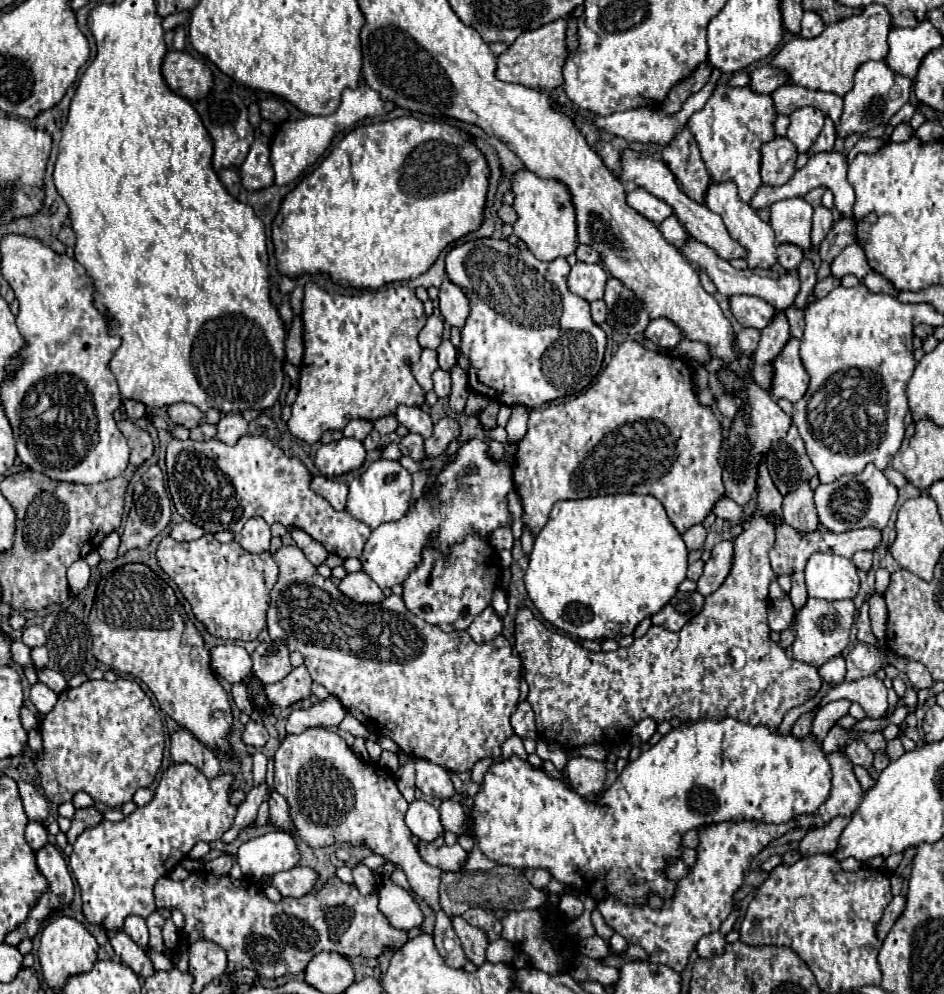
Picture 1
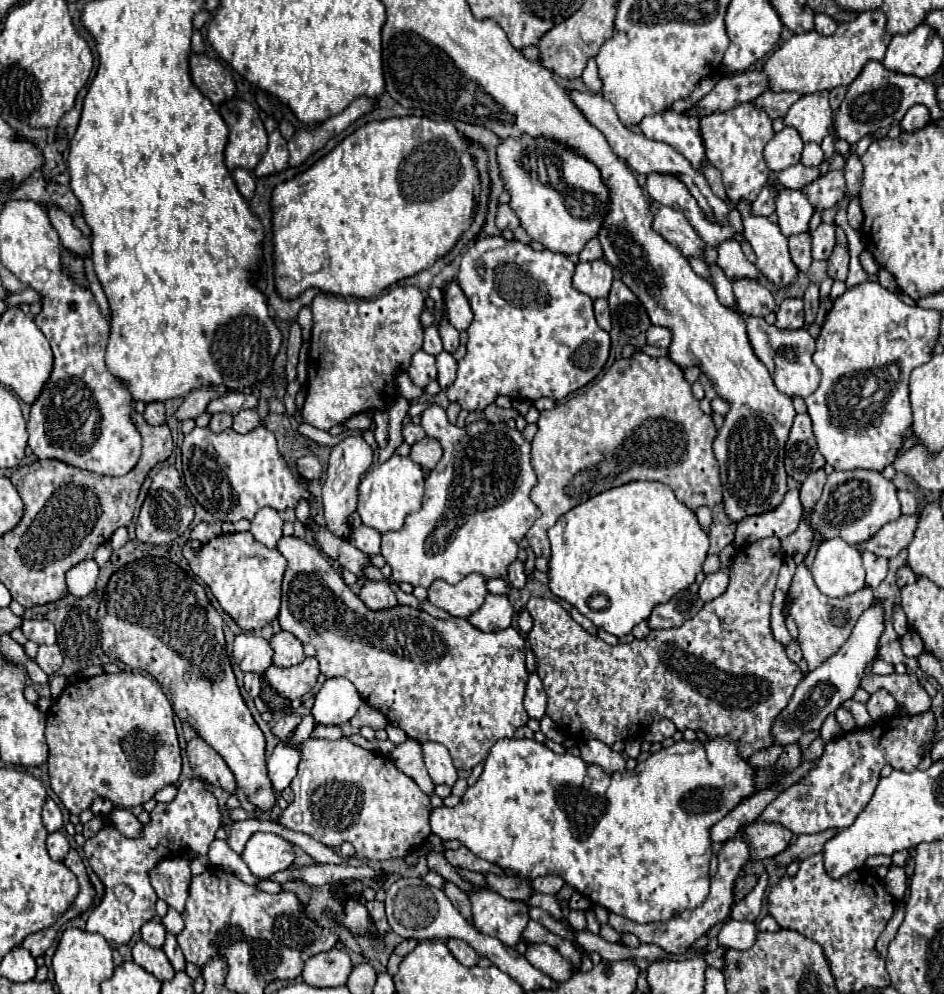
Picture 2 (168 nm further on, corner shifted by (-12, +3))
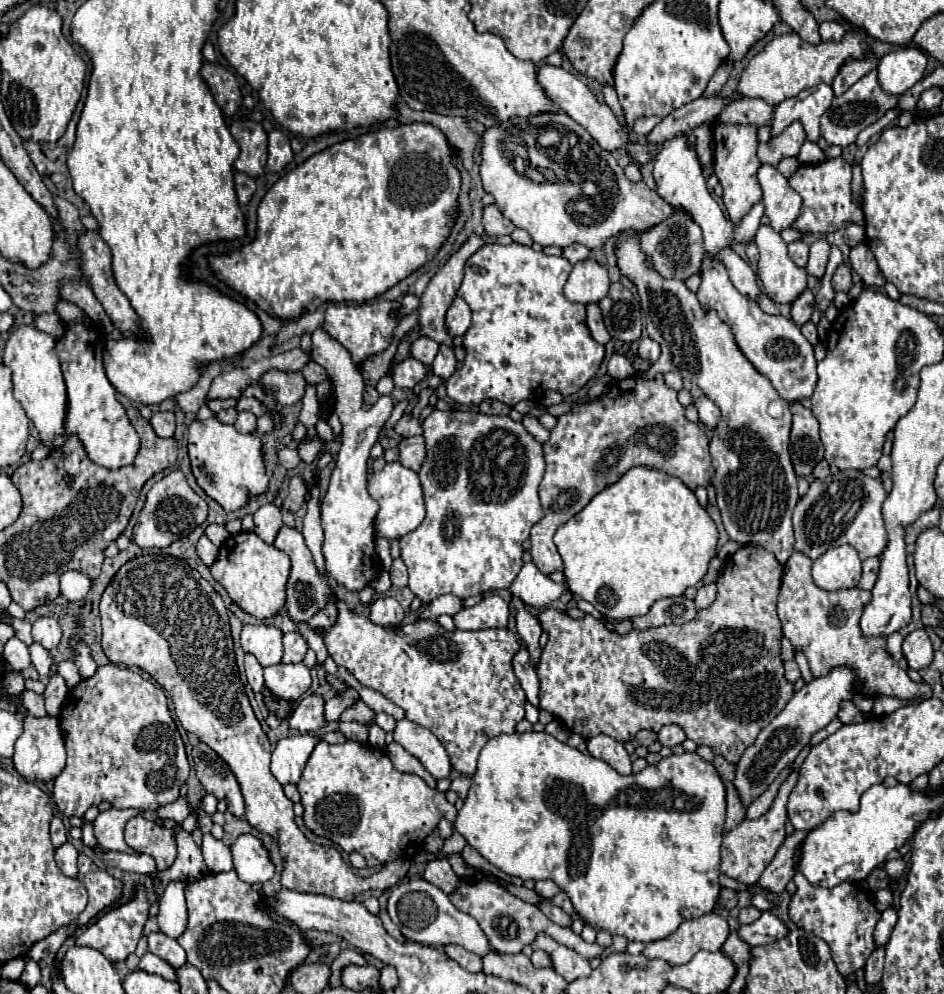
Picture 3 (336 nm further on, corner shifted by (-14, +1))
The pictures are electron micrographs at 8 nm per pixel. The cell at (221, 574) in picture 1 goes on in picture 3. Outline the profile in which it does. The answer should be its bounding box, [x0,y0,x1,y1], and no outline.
[210,532,290,620]

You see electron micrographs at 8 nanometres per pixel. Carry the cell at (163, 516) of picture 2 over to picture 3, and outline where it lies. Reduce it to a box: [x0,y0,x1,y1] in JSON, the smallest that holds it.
[134,470,208,548]

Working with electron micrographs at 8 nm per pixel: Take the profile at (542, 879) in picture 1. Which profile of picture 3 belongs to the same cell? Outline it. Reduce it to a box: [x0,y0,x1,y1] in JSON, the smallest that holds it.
[536,880,560,898]

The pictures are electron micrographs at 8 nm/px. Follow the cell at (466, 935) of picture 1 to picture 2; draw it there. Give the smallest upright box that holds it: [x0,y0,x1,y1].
[444,882,472,922]

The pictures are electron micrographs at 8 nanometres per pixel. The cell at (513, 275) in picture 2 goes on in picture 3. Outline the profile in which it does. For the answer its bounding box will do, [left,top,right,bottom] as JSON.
[446,242,604,406]

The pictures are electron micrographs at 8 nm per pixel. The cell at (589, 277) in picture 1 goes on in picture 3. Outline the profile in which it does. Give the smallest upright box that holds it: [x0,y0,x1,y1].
[564,258,610,304]

